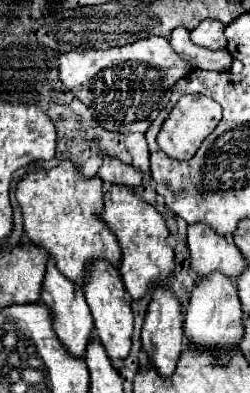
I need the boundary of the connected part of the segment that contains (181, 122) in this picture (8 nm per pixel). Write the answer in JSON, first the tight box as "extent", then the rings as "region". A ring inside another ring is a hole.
{"extent":[158,94,222,160],"region":[[[186,94],[176,102],[176,106],[172,108],[172,112],[168,114],[168,118],[164,120],[160,132],[158,132],[158,146],[176,160],[188,160],[196,154],[196,150],[200,148],[202,140],[218,126],[222,118],[222,108],[220,104],[208,96],[200,94]]]}

